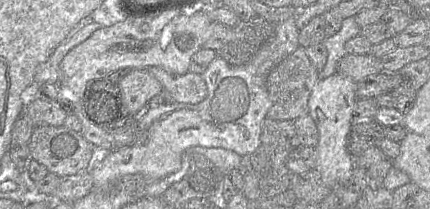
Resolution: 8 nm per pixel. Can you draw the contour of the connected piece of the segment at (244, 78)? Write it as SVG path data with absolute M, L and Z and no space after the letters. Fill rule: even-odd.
M291 16L276 24L275 33L256 55L245 65L234 66L216 56L202 74L207 85L206 98L197 104L173 102L145 109L137 117L137 132L134 142L118 150L106 150L94 147L94 163L89 168L95 191L110 191L126 177L145 180L159 180L177 172L181 168L182 154L190 147L223 148L234 151L240 156L249 155L257 150L261 143L262 125L267 118L271 101L267 90L267 78L270 72L299 45L299 29L295 17Z

